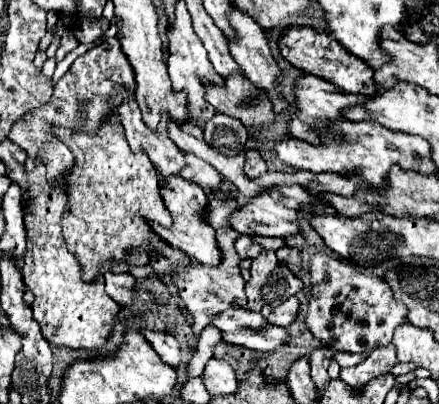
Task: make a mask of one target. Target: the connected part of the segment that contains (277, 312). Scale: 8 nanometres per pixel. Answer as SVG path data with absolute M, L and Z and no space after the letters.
M292 296L288 298L286 302L282 302L280 306L272 308L272 306L264 306L262 310L262 316L268 324L274 324L274 326L288 326L294 322L296 318L296 312L298 312L298 298Z

